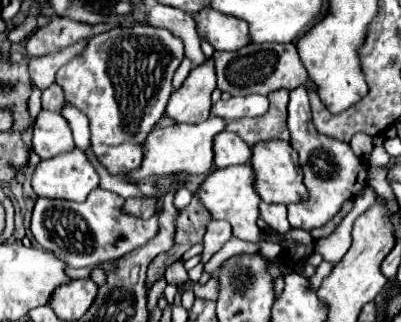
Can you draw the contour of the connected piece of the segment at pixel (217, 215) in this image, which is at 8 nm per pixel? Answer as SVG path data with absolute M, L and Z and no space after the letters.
M234 165L234 167L224 167L224 169L214 169L210 175L204 177L196 191L202 207L210 213L212 219L222 219L232 225L232 235L248 242L253 242L260 246L260 253L269 261L274 261L283 254L283 249L276 243L261 239L260 229L254 227L254 221L258 219L258 203L260 197L256 197L256 191L252 189L252 169L248 165Z

